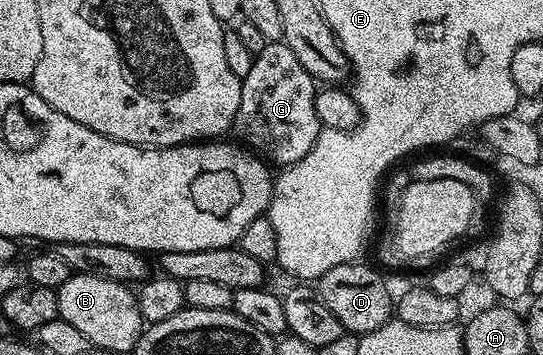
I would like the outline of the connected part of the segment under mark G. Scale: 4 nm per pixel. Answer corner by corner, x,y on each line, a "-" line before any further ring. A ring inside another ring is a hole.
283,40
267,41
264,51
255,53
252,71
248,71
248,75
242,78
240,107
236,111
233,136
238,136
237,140
245,148
265,159
271,166
294,165
300,159
304,159
304,155
308,155
308,151
312,151
319,133
323,130
314,106
315,92
314,76
308,71
304,71
300,59
296,59
296,55
292,55
292,47
288,47

